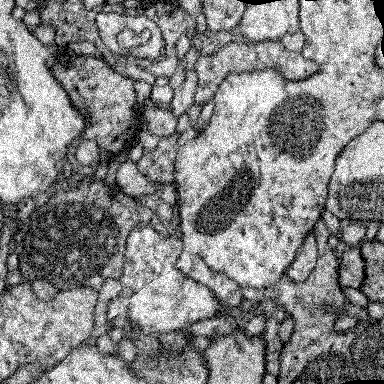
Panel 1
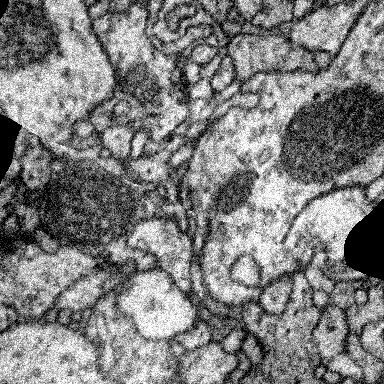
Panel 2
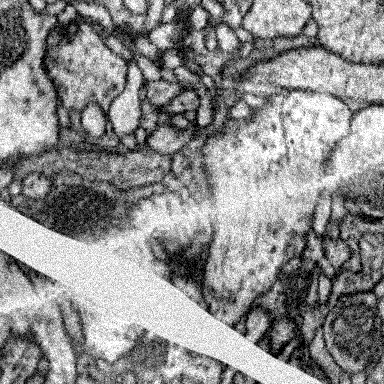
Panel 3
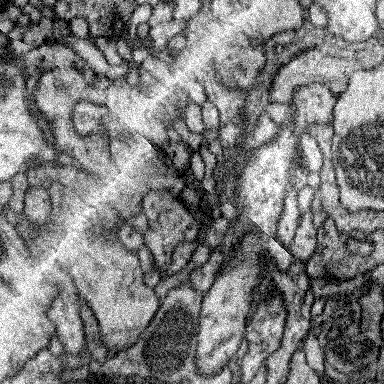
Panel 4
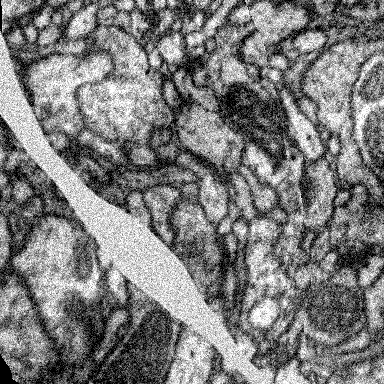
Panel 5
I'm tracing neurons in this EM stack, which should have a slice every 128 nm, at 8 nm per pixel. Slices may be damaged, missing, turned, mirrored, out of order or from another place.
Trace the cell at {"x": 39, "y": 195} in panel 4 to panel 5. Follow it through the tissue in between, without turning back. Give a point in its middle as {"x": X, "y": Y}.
{"x": 24, "y": 191}

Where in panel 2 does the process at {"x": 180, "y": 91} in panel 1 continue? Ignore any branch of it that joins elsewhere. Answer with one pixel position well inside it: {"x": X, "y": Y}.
{"x": 224, "y": 78}

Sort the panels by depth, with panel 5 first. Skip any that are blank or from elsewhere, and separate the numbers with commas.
5, 4, 3, 1, 2

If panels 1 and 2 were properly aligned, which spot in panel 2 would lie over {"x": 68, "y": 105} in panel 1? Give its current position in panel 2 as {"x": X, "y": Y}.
{"x": 96, "y": 60}

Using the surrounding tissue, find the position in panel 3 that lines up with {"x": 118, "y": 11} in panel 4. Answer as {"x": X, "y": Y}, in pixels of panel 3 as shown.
{"x": 136, "y": 3}

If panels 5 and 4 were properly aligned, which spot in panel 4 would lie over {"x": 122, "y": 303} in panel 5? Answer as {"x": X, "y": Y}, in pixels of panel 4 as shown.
{"x": 154, "y": 280}

